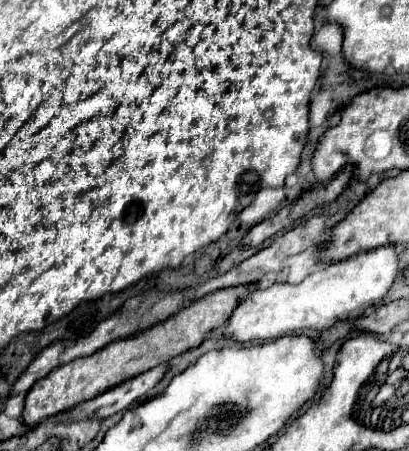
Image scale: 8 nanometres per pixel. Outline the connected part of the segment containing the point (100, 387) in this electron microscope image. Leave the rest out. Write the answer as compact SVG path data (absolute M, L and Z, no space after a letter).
M224 288L224 290L210 292L210 294L194 300L194 302L190 302L186 308L182 308L180 312L170 316L168 320L142 330L136 336L114 340L108 346L100 348L92 356L76 358L70 364L62 364L62 366L54 368L48 376L40 378L30 388L30 392L26 396L22 420L32 428L50 416L56 416L64 410L70 410L76 404L90 400L90 398L106 392L108 388L112 388L112 386L116 386L128 378L134 378L134 376L150 370L158 364L172 360L174 356L194 348L194 346L198 346L210 330L224 324L224 320L236 308L240 294L242 294L242 288Z

